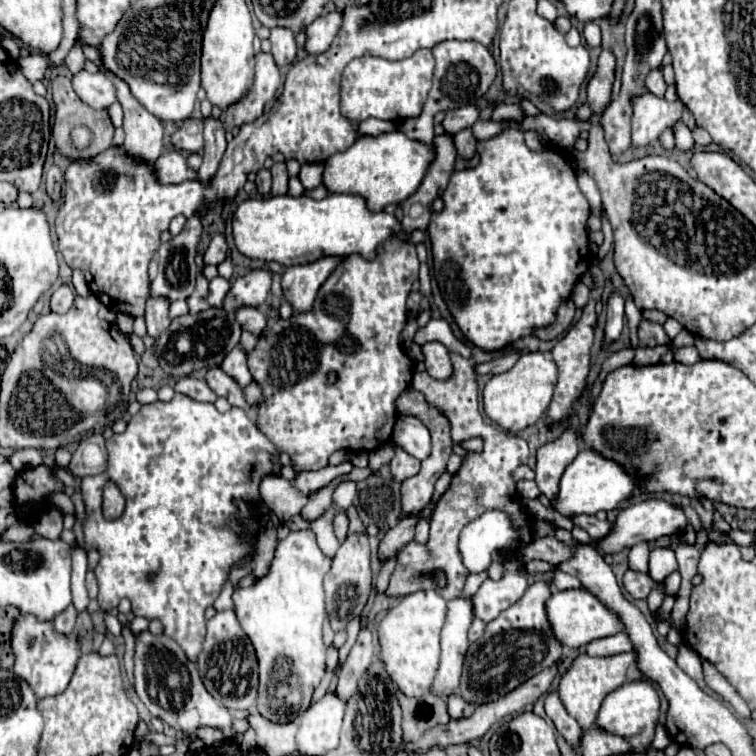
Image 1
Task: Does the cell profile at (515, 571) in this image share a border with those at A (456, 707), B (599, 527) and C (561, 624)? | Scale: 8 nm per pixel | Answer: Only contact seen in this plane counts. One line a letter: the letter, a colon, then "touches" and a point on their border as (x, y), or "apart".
A: apart
B: apart
C: apart

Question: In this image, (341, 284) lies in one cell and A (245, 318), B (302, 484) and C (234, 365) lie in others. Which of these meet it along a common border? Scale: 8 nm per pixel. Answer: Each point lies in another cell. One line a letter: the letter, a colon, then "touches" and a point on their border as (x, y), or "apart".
A: touches (265, 324)
B: touches (311, 470)
C: touches (247, 367)

